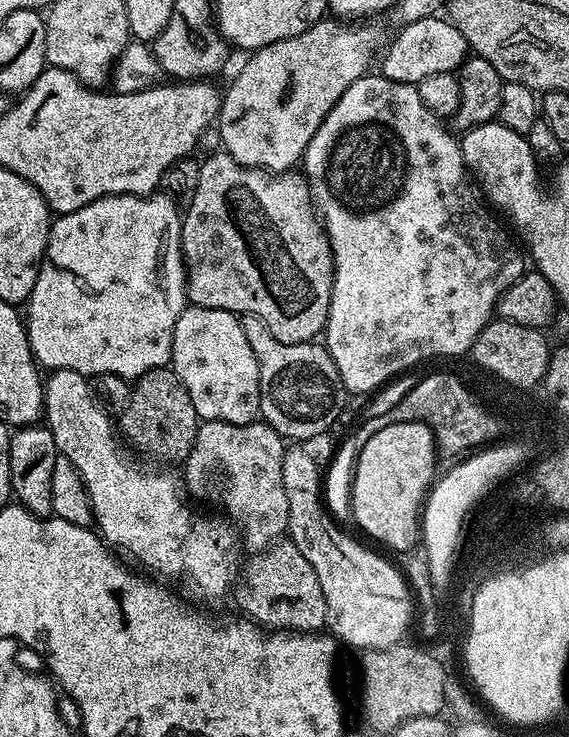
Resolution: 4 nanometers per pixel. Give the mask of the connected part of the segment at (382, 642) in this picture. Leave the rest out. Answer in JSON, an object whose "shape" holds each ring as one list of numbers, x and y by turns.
{"shape":[[292,446,284,454,282,472,288,503,286,536,302,550,302,558,306,558,306,562,314,566,314,574,318,574,322,598,326,598,328,607,327,627,341,645,349,644,359,650,399,644,407,637,404,635,408,632,408,623,414,620,413,593,402,573,381,553,363,548,336,525,339,523,330,515,322,495,322,468,304,448,307,447]]}

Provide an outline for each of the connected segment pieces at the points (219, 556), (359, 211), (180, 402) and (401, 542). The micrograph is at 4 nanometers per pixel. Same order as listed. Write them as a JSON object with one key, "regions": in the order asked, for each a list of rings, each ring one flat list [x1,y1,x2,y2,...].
{"regions":[[[65,368,47,373,44,380,43,419,46,421,46,427,54,434,57,453,73,464,86,486,95,531,109,548,120,554,125,552,129,556,129,561,137,560,142,567,149,568,144,569,149,573,185,576,186,579,192,580,193,586,204,596,226,595,232,579,235,576,237,579,238,576,236,540,232,537,229,526,220,520,195,520,187,502,184,501,186,492,182,487,181,477,171,476,168,472,155,472,152,468,143,468,142,465,135,464,128,457,129,449,122,443,114,427,113,417,111,420,107,414,109,415,102,407,101,401,94,395,93,385,83,374]],[[383,74,372,75,361,76,349,86,346,94,342,94,342,98,338,98,330,114,326,114,322,126,318,126,314,138,310,138,310,146,306,146,302,161,302,175,308,181,308,193,312,196,317,217,332,247,332,297,328,324,322,333,322,343,330,358,334,358,334,366,338,366,338,374,345,389,349,393,368,392,367,394,375,393,393,378,404,374,407,368,414,367,419,360,471,353,472,343,493,319,496,303,500,301,502,293,526,271,525,257,522,252,520,257,519,250,512,245,511,238,500,229,499,222,470,193,464,192,466,165,457,137,452,137,440,125,443,124,441,117,430,114,430,110,422,106,422,98,418,98,416,85,387,80]],[[168,366,155,368,140,375,132,384,132,395,128,397,128,402,119,416,119,431,133,449,136,447,138,451,145,452,156,460,177,462,187,460,202,423,194,410,194,402,190,402,186,386,182,386,176,373]],[[398,422,386,426,386,430,378,430,370,442,361,450,356,459,354,475,352,477,352,494,350,497,350,512,360,523,360,528,368,536,381,540,385,549,407,553,408,548,417,547,418,537,421,535,421,513,425,505,425,497,429,493,437,475,436,439,432,431,425,424,418,422]]]}

